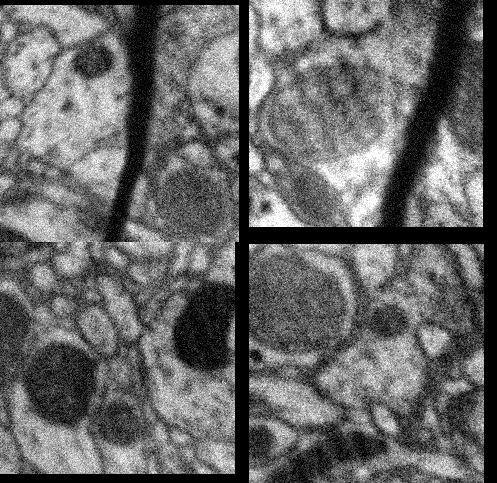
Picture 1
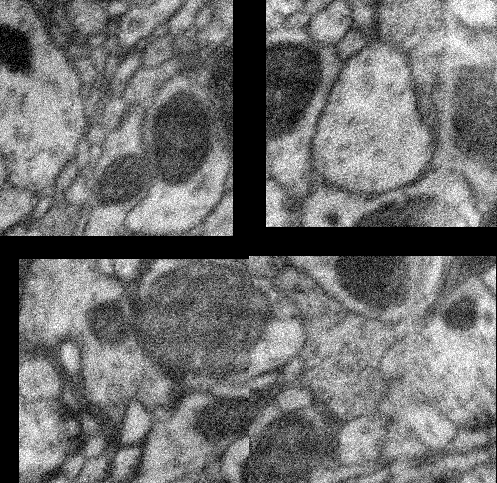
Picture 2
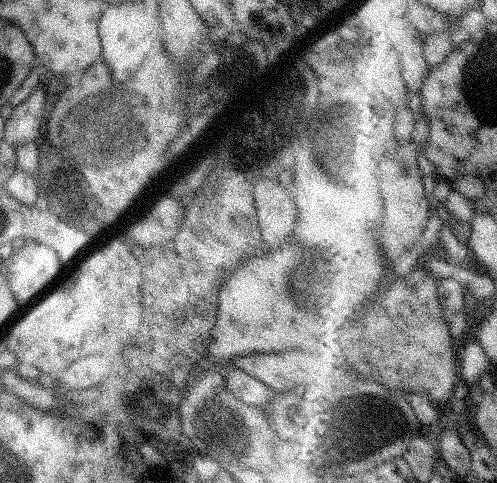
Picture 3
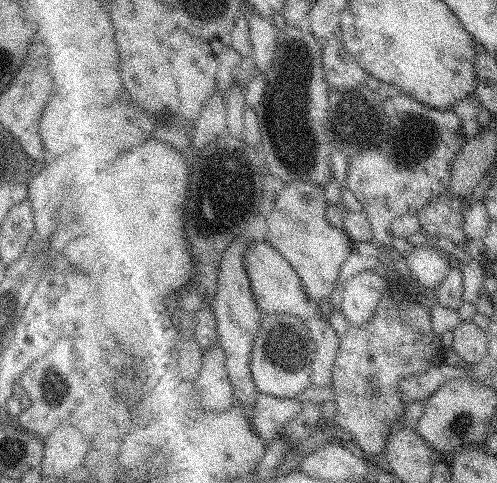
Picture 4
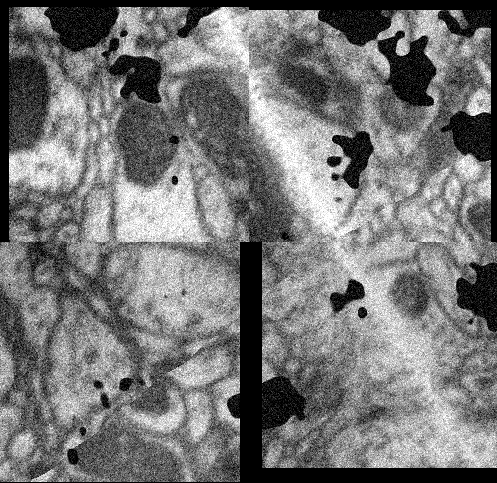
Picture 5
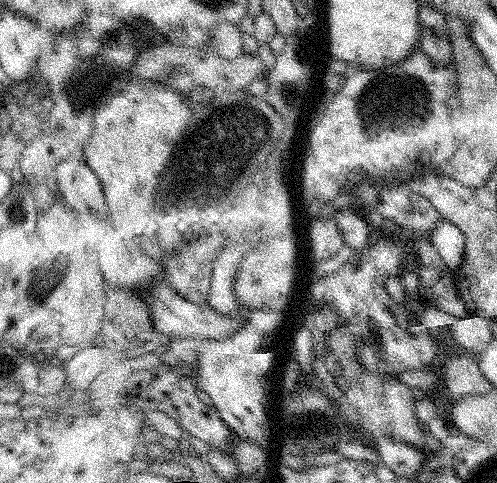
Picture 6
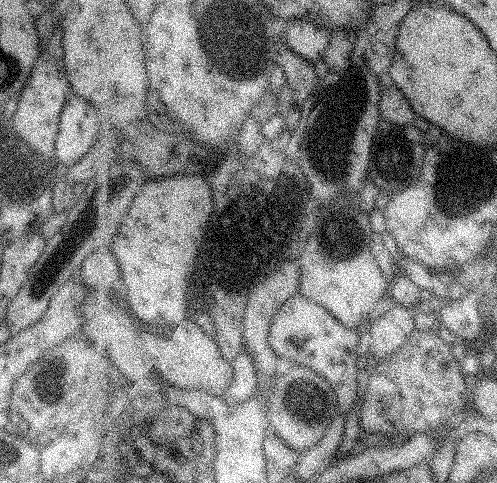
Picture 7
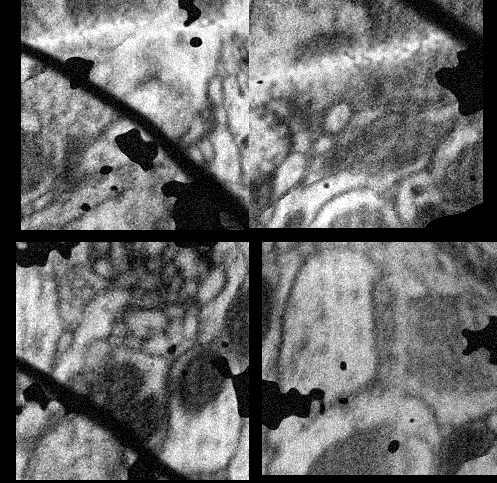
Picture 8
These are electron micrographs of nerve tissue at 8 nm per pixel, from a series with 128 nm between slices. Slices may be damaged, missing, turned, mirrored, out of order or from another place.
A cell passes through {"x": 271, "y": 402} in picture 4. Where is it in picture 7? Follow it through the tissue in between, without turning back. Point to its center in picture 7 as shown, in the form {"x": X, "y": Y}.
{"x": 283, "y": 462}

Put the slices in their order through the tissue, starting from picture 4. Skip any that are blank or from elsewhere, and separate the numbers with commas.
4, 7, 6, 5, 3, 1, 2, 8

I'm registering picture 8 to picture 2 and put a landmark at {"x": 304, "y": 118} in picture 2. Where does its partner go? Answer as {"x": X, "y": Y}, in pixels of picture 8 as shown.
{"x": 272, "y": 355}

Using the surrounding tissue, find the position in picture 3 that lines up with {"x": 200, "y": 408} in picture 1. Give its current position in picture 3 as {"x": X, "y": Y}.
{"x": 486, "y": 146}

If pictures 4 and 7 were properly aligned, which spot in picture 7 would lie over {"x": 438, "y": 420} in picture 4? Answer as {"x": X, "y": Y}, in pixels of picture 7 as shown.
{"x": 452, "y": 475}

